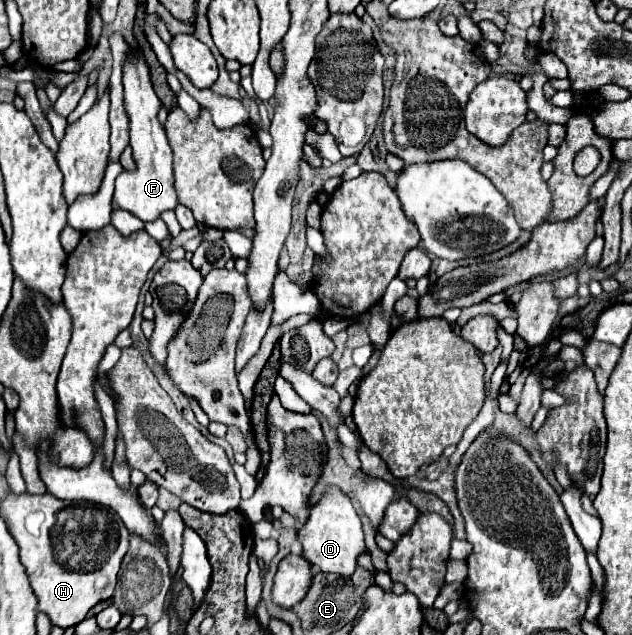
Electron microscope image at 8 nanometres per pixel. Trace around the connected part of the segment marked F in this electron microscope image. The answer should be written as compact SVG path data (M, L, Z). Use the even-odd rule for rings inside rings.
M142 58L130 60L124 66L122 84L124 84L126 112L130 118L130 146L134 150L134 160L138 170L136 172L126 170L116 178L112 206L128 210L140 220L148 222L148 220L156 220L164 210L174 210L178 204L178 196L174 192L174 174L172 174L172 150L166 132L158 122L158 112L162 108L162 102L152 90L150 72Z

